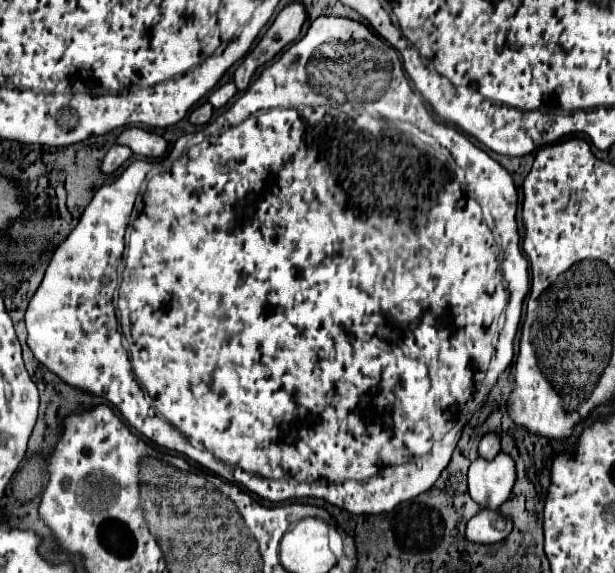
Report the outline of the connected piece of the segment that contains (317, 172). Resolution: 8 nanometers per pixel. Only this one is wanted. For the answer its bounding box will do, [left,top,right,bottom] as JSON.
[24,16,530,514]

